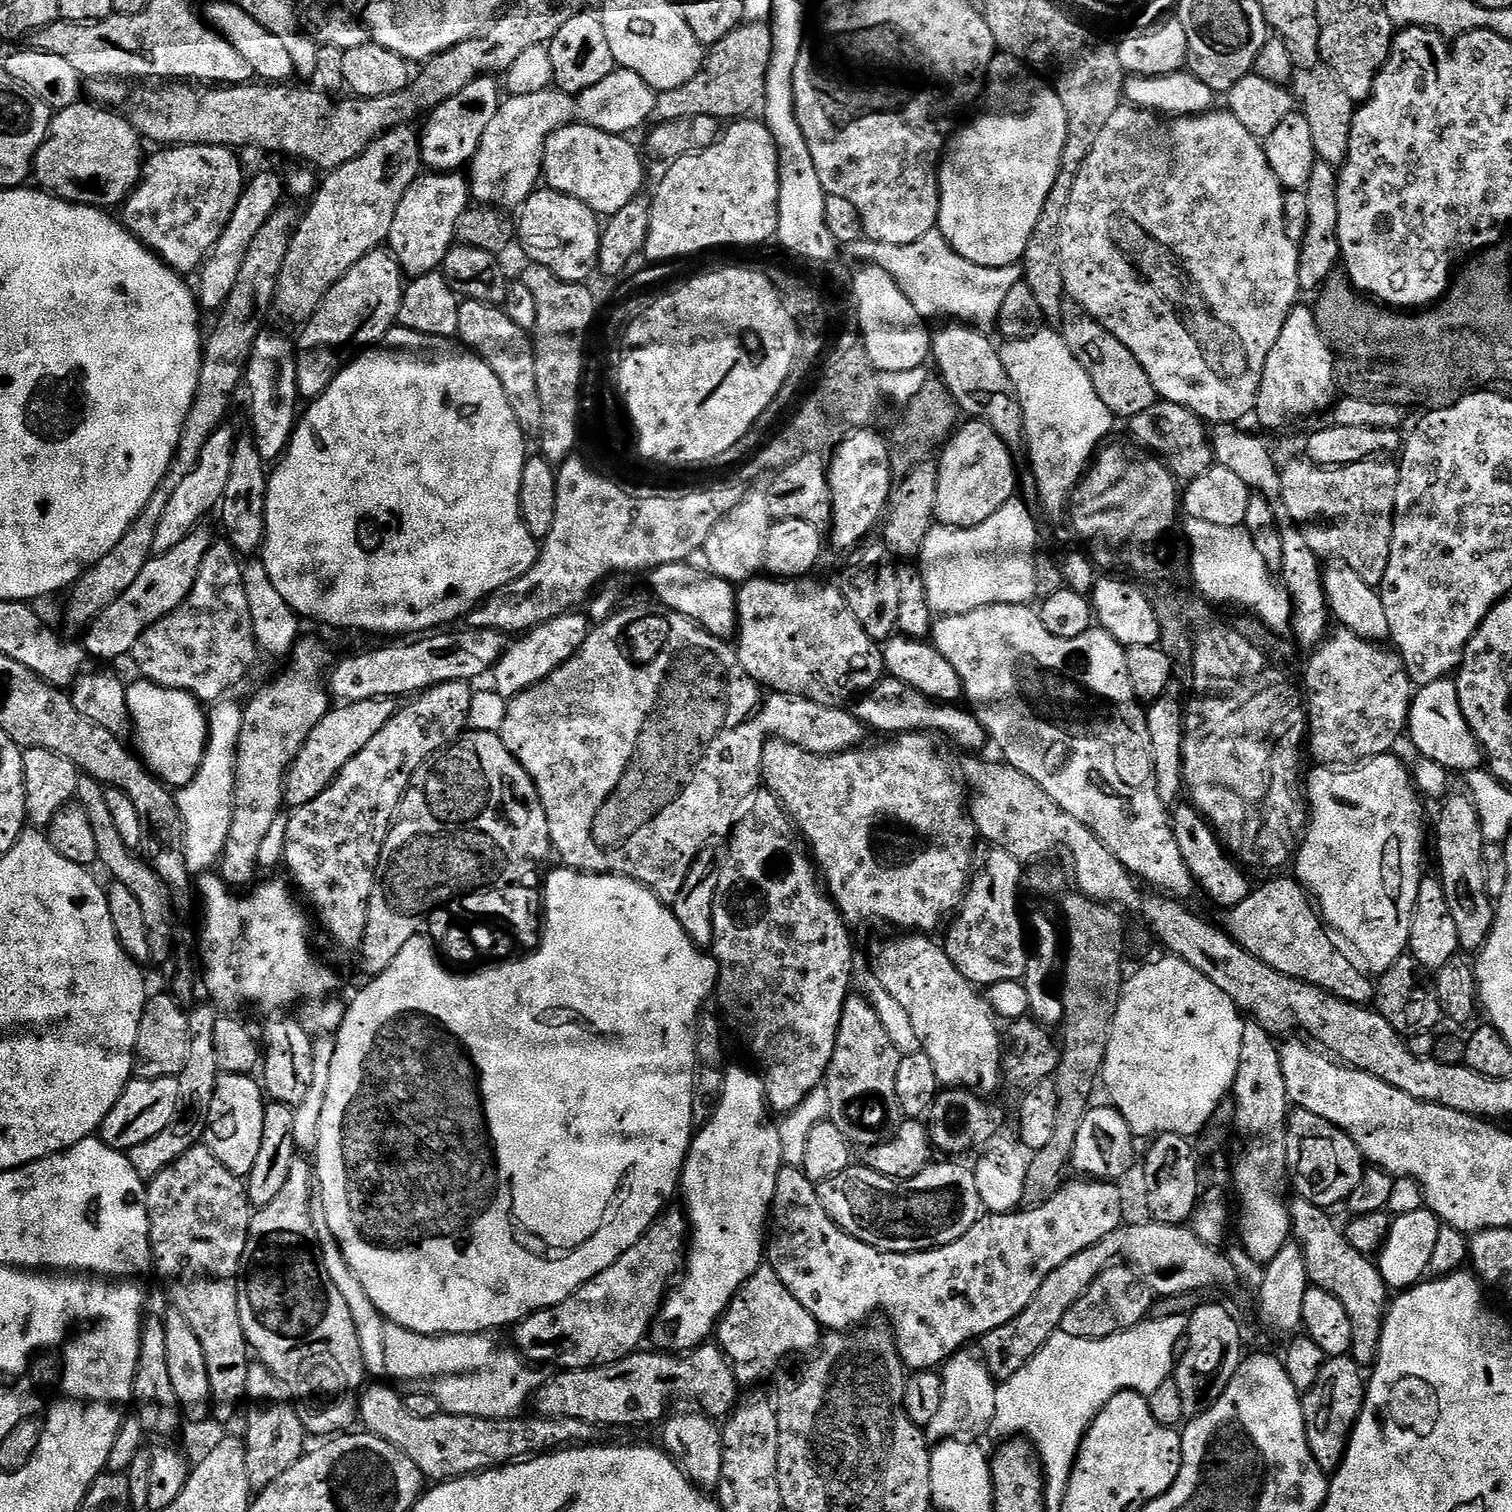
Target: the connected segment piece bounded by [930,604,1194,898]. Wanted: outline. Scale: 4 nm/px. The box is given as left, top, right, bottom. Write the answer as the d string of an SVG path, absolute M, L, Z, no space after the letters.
M991 604L982 606L978 610L970 610L966 614L954 614L953 616L941 616L933 623L930 642L958 670L958 678L964 687L963 699L974 709L978 722L988 732L988 739L994 745L1000 747L1003 759L1014 770L1022 770L1026 778L1034 778L1066 814L1074 814L1078 822L1082 822L1097 836L1103 844L1122 862L1122 866L1139 878L1145 885L1153 884L1153 889L1164 894L1171 894L1176 898L1185 898L1194 892L1194 881L1188 872L1186 862L1182 858L1182 850L1178 850L1178 842L1172 833L1172 822L1169 809L1162 798L1158 798L1158 786L1154 774L1154 746L1150 742L1150 730L1145 709L1137 700L1134 690L1130 686L1130 670L1126 670L1126 650L1104 628L1093 626L1086 634L1078 634L1078 638L1057 638L1050 634L1046 626L1042 626L1039 611L1035 607L1026 604Z

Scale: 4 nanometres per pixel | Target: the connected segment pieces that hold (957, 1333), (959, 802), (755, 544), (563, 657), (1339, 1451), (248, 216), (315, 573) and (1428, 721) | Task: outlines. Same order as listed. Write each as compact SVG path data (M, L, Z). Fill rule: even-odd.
M784 1166L781 1167L778 1174L778 1182L774 1182L770 1235L766 1240L766 1264L767 1267L774 1270L774 1274L778 1274L782 1286L786 1286L786 1290L790 1290L790 1294L794 1294L794 1298L798 1298L798 1302L802 1302L802 1306L806 1306L806 1310L810 1310L810 1314L814 1314L816 1321L825 1329L847 1332L863 1325L865 1321L872 1318L867 1318L867 1316L872 1316L875 1312L885 1312L889 1316L887 1319L890 1321L890 1327L896 1334L896 1345L900 1351L900 1356L904 1359L905 1369L936 1370L947 1362L955 1352L971 1345L968 1343L972 1339L973 1343L977 1338L990 1334L990 1330L998 1330L998 1326L1006 1326L1006 1322L1010 1322L1010 1318L1018 1318L1018 1314L1022 1314L1022 1310L1026 1310L1026 1306L1030 1306L1034 1294L1038 1294L1038 1286L1042 1286L1042 1282L1046 1282L1046 1274L1058 1270L1058 1266L1062 1266L1062 1262L1074 1258L1074 1254L1082 1254L1082 1250L1102 1242L1102 1238L1106 1238L1106 1234L1110 1234L1115 1228L1121 1227L1125 1223L1124 1196L1116 1188L1119 1187L1115 1183L1106 1180L1076 1178L1073 1184L1072 1181L1065 1183L1064 1187L1058 1190L1058 1194L1054 1194L1054 1198L1041 1204L1025 1207L1023 1209L1025 1212L1015 1210L981 1215L980 1219L974 1222L974 1226L970 1226L970 1230L966 1230L966 1234L962 1234L962 1238L958 1238L958 1242L950 1242L941 1248L928 1248L925 1252L883 1252L874 1246L866 1246L866 1242L843 1232L830 1218L830 1214L826 1214L826 1210L816 1193L817 1185L813 1184L810 1178L806 1178L804 1169Z
M905 732L893 740L896 740L893 744L880 744L877 748L861 746L851 748L849 752L839 752L837 756L815 756L785 740L770 739L762 750L762 784L767 791L773 792L780 805L787 810L788 817L795 824L797 833L802 837L826 885L828 895L832 897L836 909L849 925L868 924L871 920L877 920L880 924L893 924L896 928L904 928L900 930L932 934L940 923L943 925L959 909L960 902L964 899L974 871L972 855L976 852L978 833L966 807L966 788L958 775L958 760L956 764L955 758L952 757L953 749L939 735L930 732Z
M749 491L744 500L738 502L734 510L730 510L730 514L726 514L718 521L706 538L702 551L710 562L712 575L728 581L733 586L757 579L764 568L766 537L769 536L773 523L764 492Z
M580 610L567 612L513 639L516 641L513 644L511 641L505 647L500 655L500 661L490 673L490 680L496 683L493 684L494 691L502 697L511 698L554 674L554 670L558 670L558 666L562 666L562 662L569 660L580 649L582 642L586 642L590 623L588 624L587 618L582 613Z
M1351 1355L1325 1359L1318 1382L1314 1382L1312 1389L1302 1396L1308 1445L1318 1466L1329 1474L1335 1472L1342 1462L1348 1449L1348 1439L1352 1437L1352 1428L1358 1422L1358 1414L1364 1405L1366 1376L1360 1372L1363 1372L1361 1365Z
M260 172L253 180L251 177L245 183L244 192L238 198L238 206L234 206L234 214L230 214L230 222L226 222L218 242L208 253L198 272L200 285L197 283L194 291L205 313L219 313L226 298L230 298L230 290L234 290L234 282L238 282L238 270L242 270L242 258L246 258L246 250L250 242L254 242L254 234L258 234L262 226L266 226L266 218L270 218L270 214L274 214L274 210L281 207L285 196L285 181L272 172Z
M397 326L388 333L385 346L376 346L371 350L365 350L355 357L351 362L345 363L340 369L340 373L330 382L330 386L316 400L307 405L308 409L303 409L299 417L291 440L288 443L287 451L282 459L271 469L268 478L268 493L266 494L266 530L264 531L264 547L262 549L262 562L266 566L266 574L270 574L270 582L274 582L278 594L286 598L286 602L296 611L297 616L312 620L317 620L320 624L329 624L332 628L361 628L364 632L381 632L388 638L412 638L417 634L428 634L433 630L443 629L445 626L452 626L455 620L463 621L469 612L476 609L476 606L493 596L502 586L522 578L526 570L534 566L538 555L538 542L526 530L526 522L522 518L520 509L520 491L522 490L522 470L528 461L530 449L527 448L524 431L518 426L518 418L514 418L514 410L510 410L510 402L506 402L506 390L502 390L502 382L498 382L498 377L494 375L494 370L486 366L475 352L465 350L459 343L451 339L441 339L438 336L425 336L422 333L413 332L408 328Z
M1445 678L1438 682L1430 682L1423 685L1412 697L1412 709L1408 712L1407 739L1412 739L1412 744L1421 753L1423 759L1433 760L1438 766L1442 766L1449 773L1461 772L1467 774L1475 772L1485 763L1486 757L1481 749L1475 734L1470 730L1466 718L1462 714L1462 706L1458 706L1458 694L1456 693L1455 679Z

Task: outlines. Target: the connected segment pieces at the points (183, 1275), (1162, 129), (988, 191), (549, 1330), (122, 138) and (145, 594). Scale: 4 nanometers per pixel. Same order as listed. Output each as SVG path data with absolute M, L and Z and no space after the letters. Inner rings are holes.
M197 1146L186 1150L186 1154L178 1158L178 1162L166 1166L162 1174L147 1181L146 1191L155 1271L160 1271L161 1278L168 1283L168 1292L176 1303L173 1304L175 1311L184 1315L186 1322L190 1322L190 1330L198 1334L198 1342L202 1342L210 1374L214 1416L220 1420L232 1420L240 1403L245 1403L248 1395L246 1376L250 1363L248 1339L242 1330L242 1318L238 1310L240 1263L254 1215L252 1203L248 1201L245 1181L230 1174L230 1170L226 1170L226 1166L218 1162L216 1155L207 1146Z
M1122 106L1114 110L1102 134L1098 134L1094 150L1090 150L1086 162L1082 162L1082 170L1078 170L1078 178L1074 182L1074 194L1070 194L1070 206L1066 206L1066 214L1062 218L1060 257L1065 297L1082 306L1082 310L1090 313L1103 328L1110 330L1110 334L1114 334L1114 338L1118 338L1118 342L1122 342L1122 346L1126 346L1126 350L1130 350L1130 354L1138 358L1160 400L1169 400L1171 404L1182 406L1212 426L1236 424L1243 416L1253 415L1258 390L1262 386L1262 370L1266 366L1266 358L1270 358L1270 350L1274 350L1274 342L1278 342L1278 334L1282 334L1286 318L1292 313L1292 309L1297 307L1299 300L1296 299L1301 299L1302 296L1298 282L1300 249L1297 241L1292 240L1286 232L1285 191L1274 170L1270 170L1270 162L1264 153L1262 141L1254 138L1254 134L1250 134L1250 130L1246 130L1246 126L1242 126L1242 122L1238 122L1232 112L1213 110L1203 112L1201 116L1165 118L1144 108ZM1132 268L1146 270L1140 282L1144 282L1144 286L1166 304L1166 308L1174 314L1182 330L1186 330L1186 334L1194 338L1200 348L1192 348L1190 354L1186 354L1184 348L1176 348L1178 342L1154 334L1154 296L1146 288L1140 288L1132 274Z
M998 54L988 67L984 109L949 139L940 157L939 232L962 258L987 268L1020 264L1026 242L1042 218L1042 206L1060 173L1064 147L1068 141L1066 106L1051 83L1035 80L1033 73L1014 56Z
M677 1208L661 1212L650 1230L614 1266L602 1270L570 1298L538 1310L515 1325L514 1347L525 1361L537 1366L557 1364L560 1370L597 1368L618 1362L643 1345L640 1343L651 1333L664 1297L686 1260L690 1225L687 1215Z
M92 102L66 106L66 110L56 112L50 122L48 136L42 142L32 163L32 176L37 180L35 183L43 191L57 196L59 200L69 200L72 204L89 204L91 208L105 210L112 210L115 204L116 207L123 205L140 183L142 161L146 152L140 149L140 144L142 145L140 133L125 117L123 120L116 112L119 111L101 110Z
M197 526L189 536L182 538L182 542L178 542L178 546L174 546L174 550L153 555L146 566L142 566L142 574L138 574L130 590L126 590L118 602L106 606L106 610L102 610L102 614L92 620L82 639L82 647L89 657L93 656L96 660L120 660L124 656L125 659L131 653L134 642L138 642L138 638L142 638L142 634L146 634L154 622L166 618L166 614L178 610L178 606L186 602L190 590L194 590L202 558L206 558L214 543L211 530L204 527Z

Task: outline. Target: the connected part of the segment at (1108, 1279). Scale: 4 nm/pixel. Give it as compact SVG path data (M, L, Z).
M1127 1266L1107 1268L1105 1272L1098 1274L1098 1278L1094 1278L1090 1290L1086 1294L1082 1294L1082 1298L1078 1298L1078 1302L1074 1302L1074 1306L1070 1306L1070 1310L1066 1310L1066 1318L1062 1318L1059 1331L1074 1334L1074 1338L1086 1338L1087 1340L1101 1340L1107 1336L1125 1332L1135 1324L1144 1323L1146 1317L1151 1313L1153 1299L1152 1289L1140 1279L1133 1269Z

